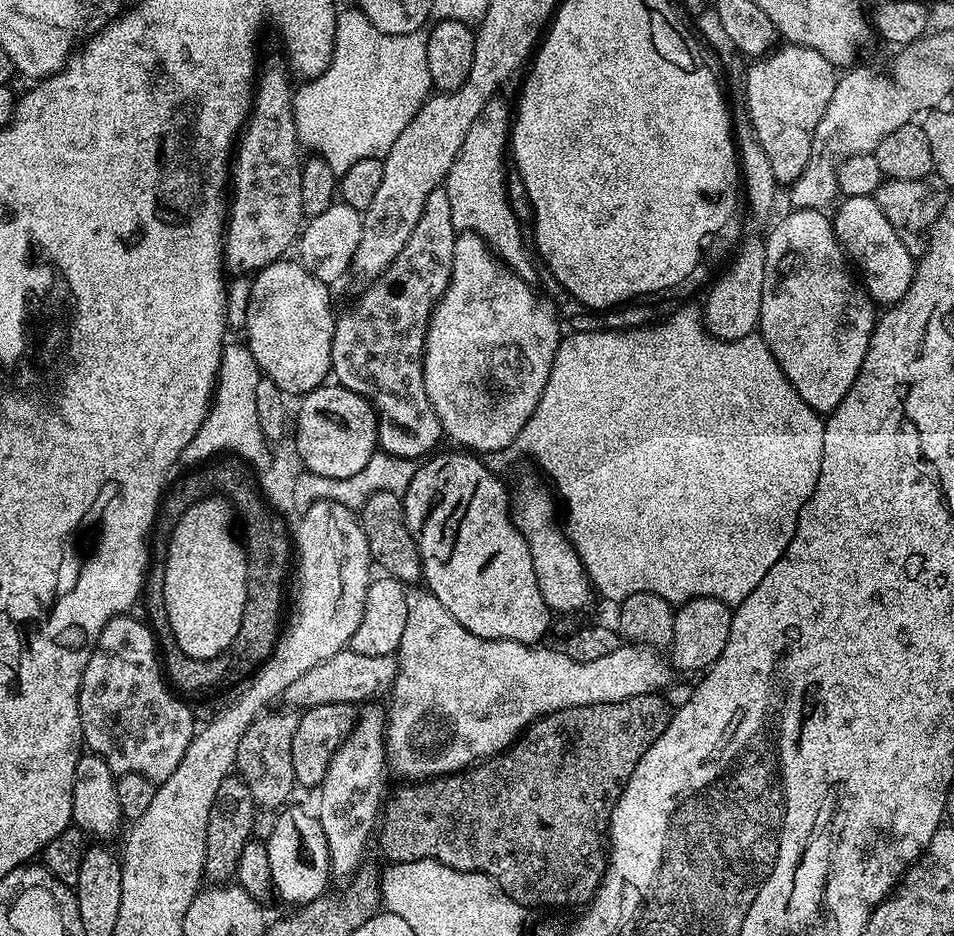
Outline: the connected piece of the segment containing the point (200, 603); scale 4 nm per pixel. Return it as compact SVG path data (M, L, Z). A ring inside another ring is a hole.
M217 494L205 496L194 502L180 515L168 543L164 563L164 609L170 622L170 630L178 646L190 658L214 660L223 657L238 638L238 626L242 626L242 610L246 606L246 558L243 543L232 533L234 509L225 497Z

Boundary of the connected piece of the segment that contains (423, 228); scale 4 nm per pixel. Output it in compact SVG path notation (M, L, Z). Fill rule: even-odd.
M441 186L430 194L430 198L426 198L426 206L422 210L422 218L418 218L418 226L414 226L414 234L410 234L406 246L402 246L402 254L398 254L398 258L394 258L392 265L365 287L368 289L361 294L360 301L344 317L341 315L337 319L336 329L332 335L331 375L334 377L335 383L341 384L346 390L354 390L354 394L364 396L372 404L372 409L376 412L376 439L378 441L379 451L396 455L398 458L419 461L421 458L427 457L437 447L435 444L439 440L442 440L438 414L434 414L434 406L430 406L430 398L426 398L426 384L424 382L424 339L428 333L428 320L432 317L433 307L440 301L442 294L446 290L446 286L450 282L450 270L454 266L454 242L457 235L454 218L450 218L450 198L446 198L446 190Z

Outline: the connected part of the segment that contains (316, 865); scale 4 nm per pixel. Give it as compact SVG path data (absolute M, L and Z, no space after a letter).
M288 806L279 813L272 833L266 839L270 874L275 895L280 895L292 906L303 906L314 902L329 891L330 850L326 846L326 834L322 834L319 815L303 812L300 808Z

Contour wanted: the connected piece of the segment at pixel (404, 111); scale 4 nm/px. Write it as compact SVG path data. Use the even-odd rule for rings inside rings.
M349 6L345 12L344 9L337 11L336 45L332 51L332 60L328 63L328 69L320 76L311 77L307 82L304 82L301 88L299 85L292 97L296 139L300 141L301 145L309 153L323 158L326 166L330 166L330 170L337 174L350 170L350 166L354 166L354 162L358 162L362 158L383 158L390 150L390 146L394 146L394 141L398 139L398 134L402 134L402 130L406 130L406 126L414 118L414 114L418 114L418 110L423 106L425 100L429 99L430 93L433 91L430 70L428 69L428 59L426 58L427 45L428 37L423 31L402 34L401 36L391 36L390 34L383 33L382 30L378 30L378 27L372 25L367 17L355 6Z

